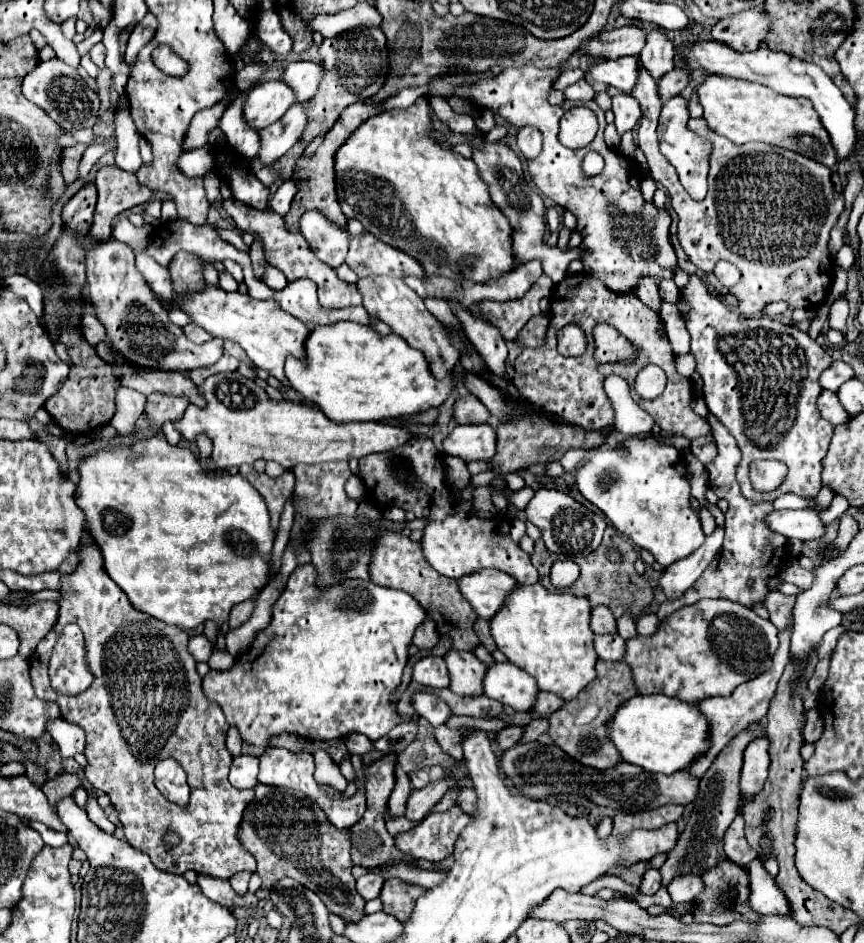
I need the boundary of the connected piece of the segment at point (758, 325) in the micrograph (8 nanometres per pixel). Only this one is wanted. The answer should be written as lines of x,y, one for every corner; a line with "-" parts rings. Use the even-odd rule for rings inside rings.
691,275
689,285
681,293
681,301
685,301
691,307
685,325
691,333
691,353
697,359
697,371
703,377
701,393
707,403
707,409
729,429
743,455
741,463
737,465
737,483
741,485
743,495
753,503
773,503
777,497
785,493
815,497
821,489
823,459
829,451
829,441
833,437
833,425
825,421
817,409
817,397
823,389
819,383
819,375
831,365
831,355
827,355
827,351
821,345
817,345
817,341
811,341
807,333
801,333
791,325
773,321
767,315
757,319
741,317
739,313
723,305
717,297
709,295
703,281
697,275
-
755,459
785,461
789,467
785,485
781,485
773,493
757,493
747,475
749,463

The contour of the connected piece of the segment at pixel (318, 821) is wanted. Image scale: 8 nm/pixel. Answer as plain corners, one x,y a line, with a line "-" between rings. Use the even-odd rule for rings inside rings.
257,785
255,797
245,809
239,839
245,849
257,859
257,875
263,879
261,889
271,889
279,879
291,877
321,897
327,909
343,921
359,921
365,913
365,901
355,891
351,875
353,861
349,857
349,831
339,831
331,825
321,807
313,799
293,789
277,789
271,785

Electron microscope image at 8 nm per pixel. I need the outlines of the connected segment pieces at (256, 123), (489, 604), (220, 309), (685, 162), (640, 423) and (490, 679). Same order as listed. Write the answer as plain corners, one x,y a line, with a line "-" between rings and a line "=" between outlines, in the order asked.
279,81
255,85
245,99
243,119
251,129
265,129
275,123
295,101
293,91
=
483,569
465,575
457,583
465,599
473,605
475,613
483,619
493,619
493,615
503,609
507,593
511,593
519,585
513,577
495,569
=
207,285
203,293
181,293
171,305
165,307
169,311
173,307
181,307
183,311
187,311
193,323
201,325
207,333
213,333
213,337
237,341
257,367
265,369
285,387
291,387
283,371
287,355
305,359
305,337
309,337
311,331
307,325
297,321
297,317
285,313
281,305
277,305
277,301
257,301
239,291
227,293
219,287
=
671,97
661,111
659,119
659,145
661,153
673,163
675,169
709,169
711,143
687,129
689,109
683,97
=
609,375
603,385
615,411
615,431
623,433
625,437
649,433
653,427
653,417
633,401
629,383
623,377
=
493,663
483,679
485,695
519,713
529,713
537,699
537,681
513,663

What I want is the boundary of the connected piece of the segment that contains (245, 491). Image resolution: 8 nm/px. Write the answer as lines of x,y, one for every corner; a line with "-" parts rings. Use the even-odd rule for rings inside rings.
145,437
139,439
131,445
113,445
93,457
87,457
79,463
79,483
77,483
77,505
85,513
85,531
97,541
101,547
103,559
105,559
105,569
109,577
125,591
129,601
133,603
135,609
149,613
151,617
165,621
167,625
175,625
181,629
195,629
205,621
215,621
217,625
223,625
229,621
229,611
247,599
257,599
259,591
269,583
269,571
273,565
273,541
275,541
275,531
271,529
269,521
269,511
259,495
259,491
247,483
241,475
217,475
207,471
205,467
199,465
197,457
193,455
191,449
179,447
179,445
169,445
163,437

